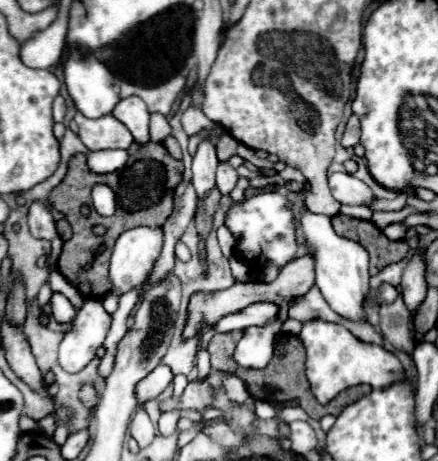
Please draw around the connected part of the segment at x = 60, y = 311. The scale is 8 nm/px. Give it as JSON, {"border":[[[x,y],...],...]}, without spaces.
{"border":[[[54,293],[50,299],[50,305],[52,305],[52,315],[58,323],[72,323],[76,319],[76,309],[62,293]]]}

